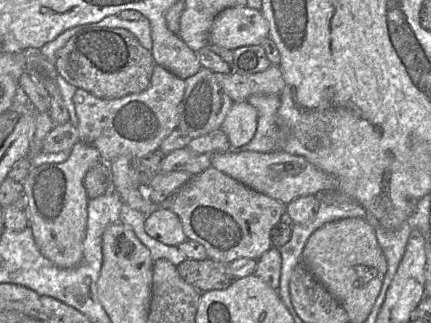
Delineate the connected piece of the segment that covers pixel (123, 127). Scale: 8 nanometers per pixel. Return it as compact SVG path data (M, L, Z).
M157 64L154 66L149 86L140 93L116 99L103 99L78 88L73 96L78 118L78 141L95 147L100 152L101 161L108 164L123 154L131 154L138 159L142 158L157 150L162 141L177 128L179 105L183 99L185 88L185 80Z

